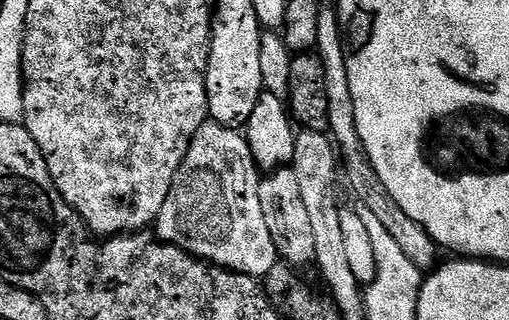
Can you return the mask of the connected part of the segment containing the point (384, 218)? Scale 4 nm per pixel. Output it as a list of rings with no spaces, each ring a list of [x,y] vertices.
[[[343,48],[319,50],[319,57],[325,63],[326,90],[329,93],[329,130],[333,135],[335,144],[340,150],[344,166],[344,177],[347,177],[351,189],[360,197],[363,204],[375,212],[380,223],[391,232],[392,239],[399,244],[400,249],[415,263],[416,267],[423,273],[431,272],[438,263],[440,254],[434,240],[423,231],[415,220],[405,215],[404,211],[394,200],[387,195],[385,189],[378,182],[378,176],[369,165],[366,153],[362,149],[362,141],[358,137],[355,127],[355,108],[352,104],[351,87],[348,85],[347,59]]]

